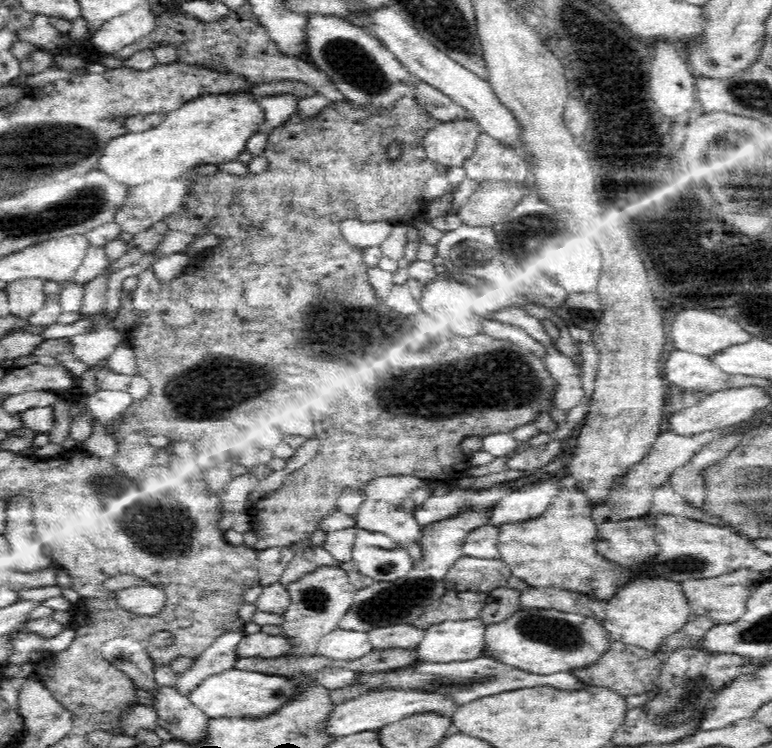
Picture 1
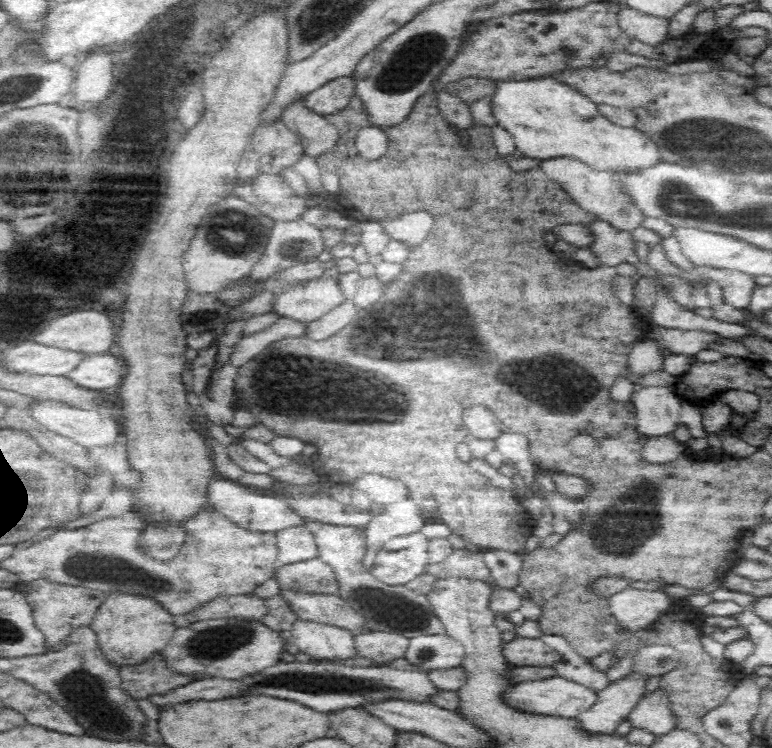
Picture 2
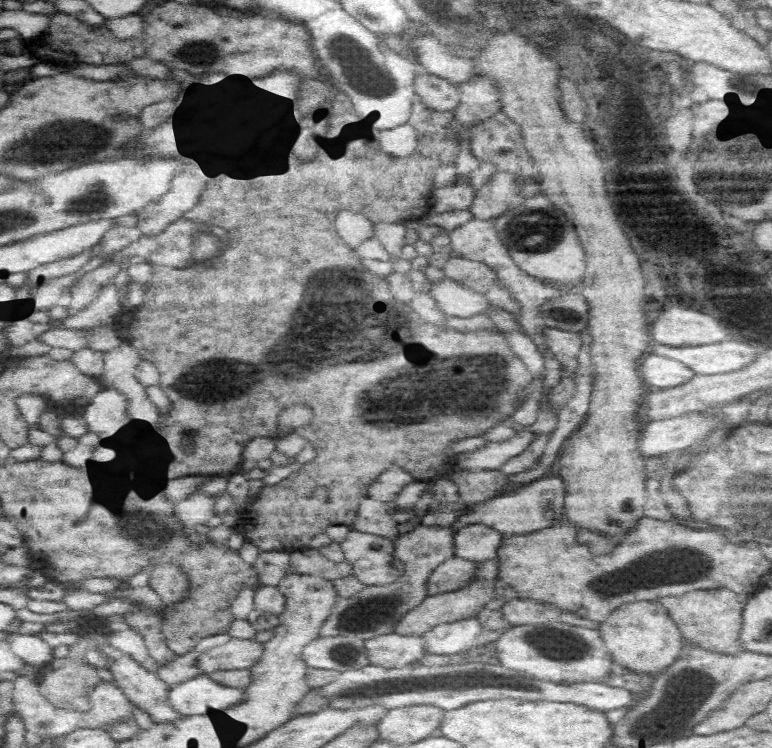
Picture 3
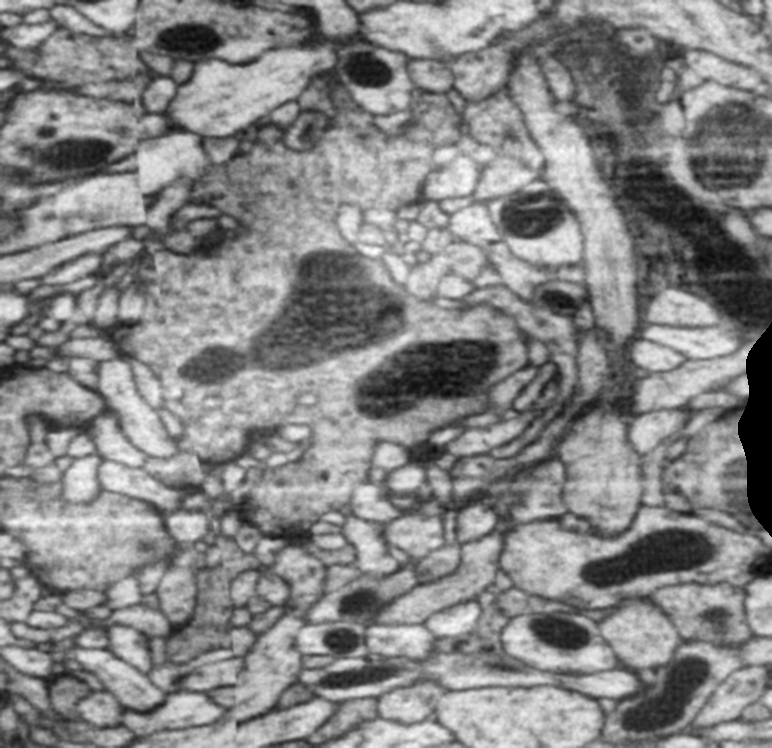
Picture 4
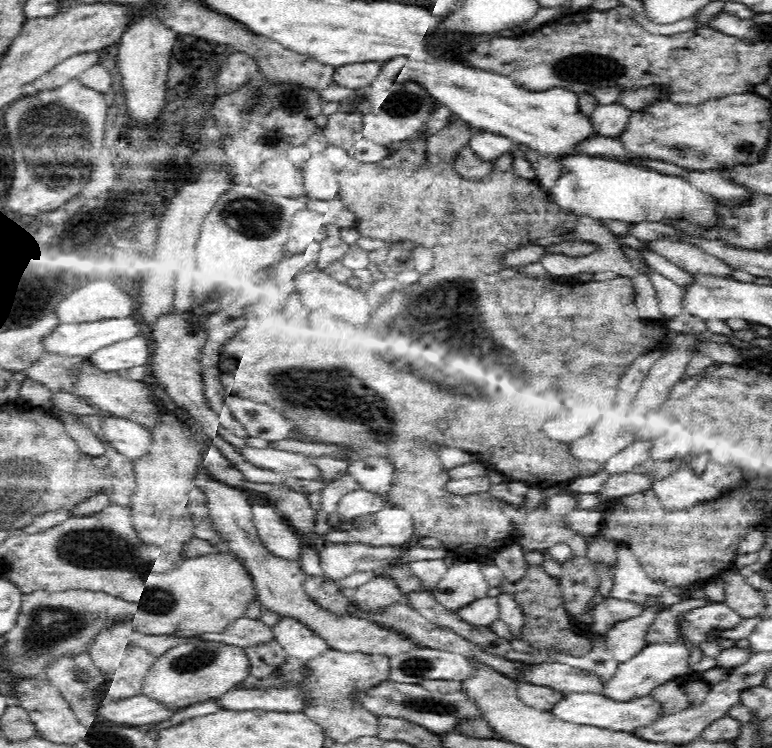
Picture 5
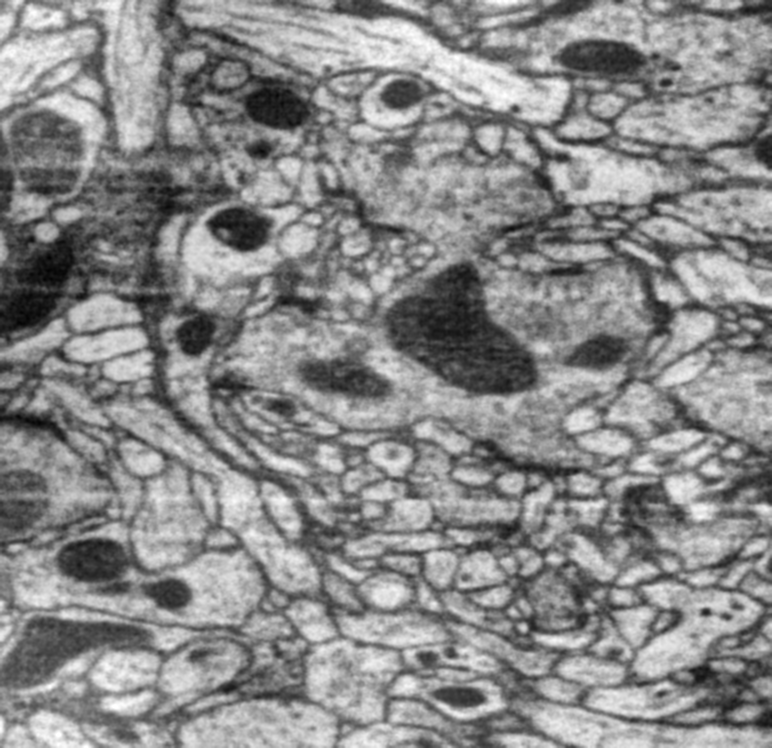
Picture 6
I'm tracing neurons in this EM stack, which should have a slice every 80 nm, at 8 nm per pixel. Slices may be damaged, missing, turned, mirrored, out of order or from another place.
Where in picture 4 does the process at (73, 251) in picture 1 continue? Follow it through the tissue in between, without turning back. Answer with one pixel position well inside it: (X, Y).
(6, 272)

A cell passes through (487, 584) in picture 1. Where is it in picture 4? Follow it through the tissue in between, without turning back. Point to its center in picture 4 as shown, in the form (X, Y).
(443, 562)

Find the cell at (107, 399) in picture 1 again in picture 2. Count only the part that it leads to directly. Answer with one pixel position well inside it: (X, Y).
(657, 410)

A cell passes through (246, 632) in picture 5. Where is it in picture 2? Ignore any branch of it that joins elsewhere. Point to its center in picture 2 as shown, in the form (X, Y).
(248, 606)

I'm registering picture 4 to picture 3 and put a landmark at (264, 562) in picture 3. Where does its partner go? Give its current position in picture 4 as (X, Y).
(262, 548)

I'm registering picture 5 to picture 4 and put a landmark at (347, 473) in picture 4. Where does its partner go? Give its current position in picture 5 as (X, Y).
(409, 498)

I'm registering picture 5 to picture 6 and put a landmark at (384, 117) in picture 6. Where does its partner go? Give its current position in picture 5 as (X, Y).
(385, 131)

